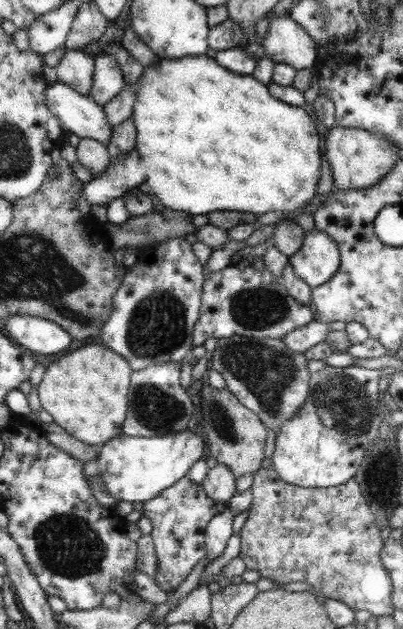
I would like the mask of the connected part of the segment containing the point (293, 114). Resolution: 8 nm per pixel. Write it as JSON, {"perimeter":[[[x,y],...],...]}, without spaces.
{"perimeter":[[[183,57],[180,59],[161,59],[142,69],[141,76],[135,85],[137,101],[132,103],[132,119],[135,128],[135,152],[141,160],[140,172],[143,174],[145,185],[149,186],[151,194],[155,195],[158,203],[173,211],[182,211],[189,215],[206,215],[210,211],[240,211],[259,215],[266,211],[297,210],[303,203],[309,203],[315,193],[315,185],[319,179],[319,165],[323,151],[319,151],[319,133],[311,117],[302,107],[287,105],[278,101],[268,93],[264,83],[257,82],[249,75],[236,74],[225,70],[223,66],[207,57]]]}

